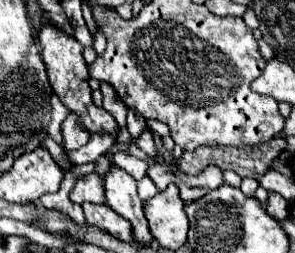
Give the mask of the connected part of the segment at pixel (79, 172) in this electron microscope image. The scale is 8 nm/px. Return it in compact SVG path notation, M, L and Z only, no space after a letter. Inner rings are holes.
M95 162L75 166L71 172L67 172L67 174L63 176L59 190L57 190L55 194L45 194L45 196L41 196L39 202L41 202L47 210L59 210L59 212L63 212L65 216L69 216L73 222L85 224L85 220L83 220L83 210L81 210L79 204L73 204L73 202L69 200L69 192L71 192L71 188L73 188L73 184L75 184L77 178L81 178L83 174L91 174L91 172L95 172L95 170L97 170L97 164L95 164Z

